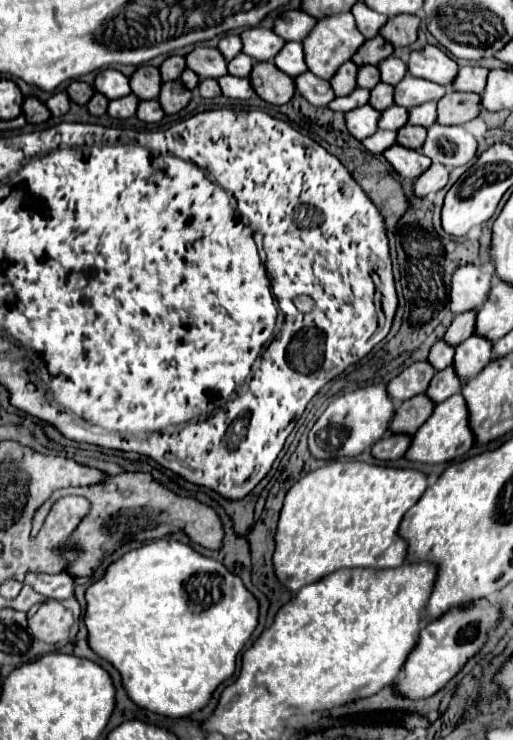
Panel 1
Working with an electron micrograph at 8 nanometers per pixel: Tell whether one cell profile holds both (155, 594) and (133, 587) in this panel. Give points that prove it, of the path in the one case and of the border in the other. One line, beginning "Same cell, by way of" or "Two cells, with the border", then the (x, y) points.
Same cell, by way of (146, 581)

